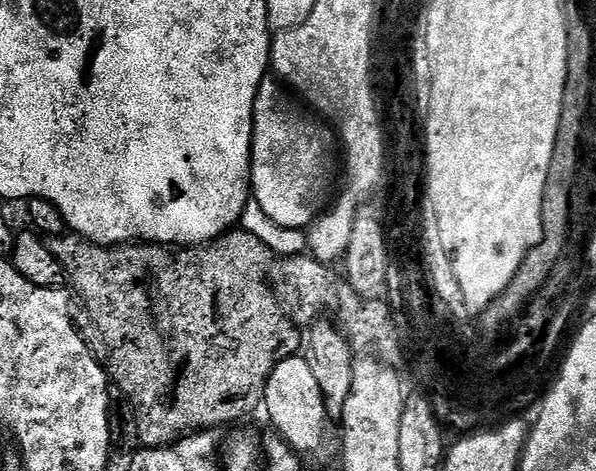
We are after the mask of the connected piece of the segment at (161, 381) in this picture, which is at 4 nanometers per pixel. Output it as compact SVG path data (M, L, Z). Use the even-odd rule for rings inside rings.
M241 228L231 229L229 232L222 235L221 238L215 238L212 242L207 242L201 246L192 246L189 248L174 249L169 246L160 246L157 244L123 244L120 246L97 246L94 242L87 242L86 239L78 237L77 234L70 232L61 238L49 239L48 245L52 256L56 256L56 260L62 265L62 273L66 275L66 280L69 289L76 295L80 301L86 305L86 310L90 313L90 318L94 321L94 326L98 329L98 334L102 337L102 342L106 345L106 350L110 353L110 366L108 362L108 378L113 385L120 387L122 395L130 402L131 408L134 409L136 416L136 428L140 432L140 443L143 447L149 448L152 446L170 446L173 442L178 441L179 438L191 433L203 430L205 428L219 428L228 422L238 422L245 414L250 414L254 409L261 407L266 400L266 385L268 384L268 376L272 376L272 368L276 368L276 364L282 358L295 357L303 349L304 334L299 327L294 325L294 321L287 316L282 310L282 306L278 302L278 297L271 292L270 283L268 281L270 276L270 268L276 261L276 256L264 244L260 244L260 240L256 240L256 236L252 236L247 230Z

